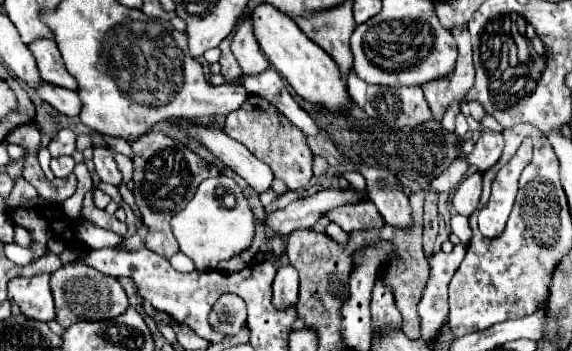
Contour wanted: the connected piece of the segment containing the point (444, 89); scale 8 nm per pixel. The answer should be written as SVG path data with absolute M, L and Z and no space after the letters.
M457 25L451 29L451 33L459 45L459 57L455 63L455 71L443 79L435 79L431 83L421 85L435 121L443 119L443 113L451 105L451 101L465 99L475 79L475 69L473 69L473 59L471 59L471 39L469 39L467 27Z

